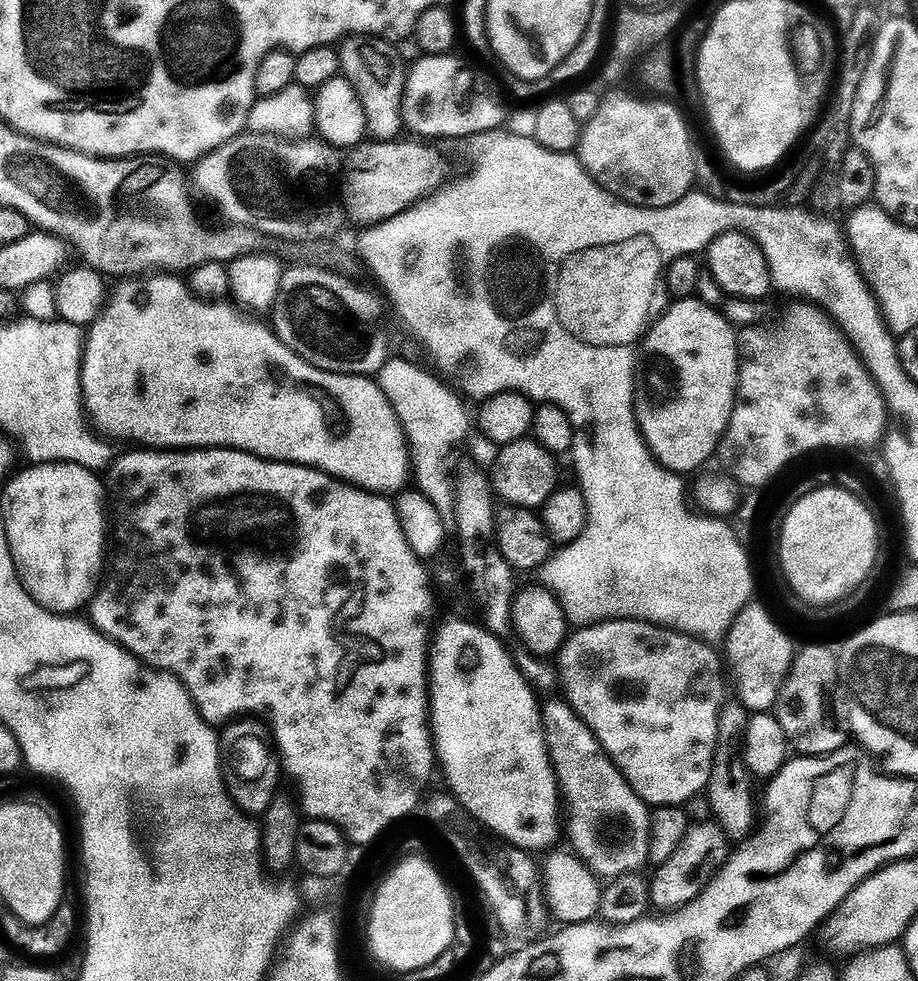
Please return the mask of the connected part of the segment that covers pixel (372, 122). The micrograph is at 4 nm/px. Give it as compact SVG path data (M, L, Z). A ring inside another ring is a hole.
M353 36L339 45L340 70L343 79L354 86L364 107L368 131L380 142L392 142L404 128L404 91L408 85L409 69L404 68L393 45L383 38Z

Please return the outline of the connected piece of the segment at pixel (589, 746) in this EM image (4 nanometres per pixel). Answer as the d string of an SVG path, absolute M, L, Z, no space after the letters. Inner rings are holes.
M559 699L543 705L544 740L556 772L561 801L570 816L570 826L583 832L576 840L577 855L603 879L635 875L648 864L651 809L633 791L615 763L602 753L600 739L592 733L590 726L586 726L567 699ZM591 825L604 829L604 833L587 830Z

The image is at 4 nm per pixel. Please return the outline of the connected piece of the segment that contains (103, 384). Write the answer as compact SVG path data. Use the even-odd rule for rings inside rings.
M148 274L143 278L124 278L116 289L111 289L110 299L103 305L86 332L83 341L83 367L80 369L80 385L83 388L83 406L91 423L101 428L105 437L113 436L116 440L137 440L137 445L148 450L199 450L201 448L237 448L244 444L241 452L250 452L263 460L275 460L278 456L288 456L285 464L299 464L301 460L312 460L312 444L308 444L308 424L316 424L316 416L320 416L320 408L316 408L316 400L308 400L304 392L296 392L292 384L304 384L304 380L316 380L316 384L324 384L324 388L332 388L336 392L336 384L328 380L328 372L320 372L310 366L294 350L290 350L276 337L275 331L267 323L259 324L251 315L245 314L239 307L228 302L209 302L192 291L176 274Z

